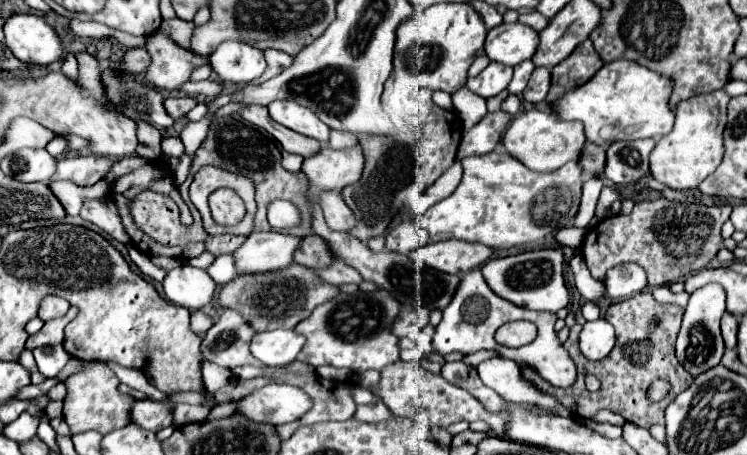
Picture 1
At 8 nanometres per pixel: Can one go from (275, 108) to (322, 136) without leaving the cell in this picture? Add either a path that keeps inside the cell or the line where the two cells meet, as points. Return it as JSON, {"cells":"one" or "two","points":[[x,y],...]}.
{"cells":"one","points":[[294,120]]}

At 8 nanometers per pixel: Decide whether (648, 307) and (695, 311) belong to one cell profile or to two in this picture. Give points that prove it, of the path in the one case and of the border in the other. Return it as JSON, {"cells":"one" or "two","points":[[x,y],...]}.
{"cells":"two","points":[[684,309],[683,320],[675,345],[675,353],[677,359],[680,361],[680,364],[682,364],[682,366],[693,377]]}

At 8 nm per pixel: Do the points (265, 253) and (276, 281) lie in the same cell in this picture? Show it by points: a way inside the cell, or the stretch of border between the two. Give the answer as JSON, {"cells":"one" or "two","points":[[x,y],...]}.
{"cells":"two","points":[[235,276],[267,275],[268,272],[284,271],[286,268],[288,268],[288,266],[291,266],[293,263]]}

